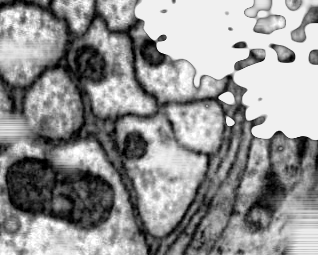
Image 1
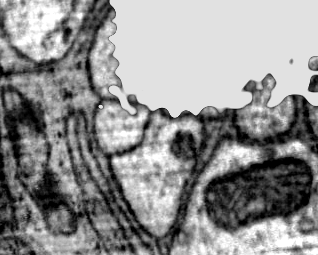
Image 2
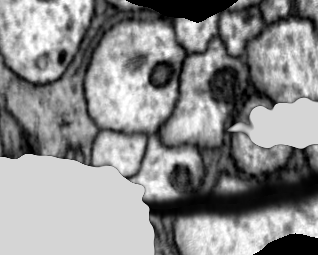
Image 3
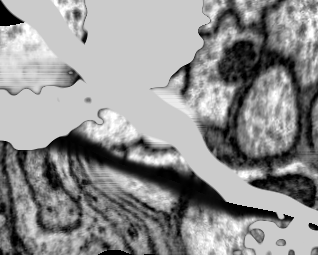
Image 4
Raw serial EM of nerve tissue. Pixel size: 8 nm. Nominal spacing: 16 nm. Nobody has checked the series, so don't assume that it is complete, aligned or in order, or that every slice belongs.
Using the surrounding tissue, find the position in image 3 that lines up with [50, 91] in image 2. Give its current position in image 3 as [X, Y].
[46, 117]

